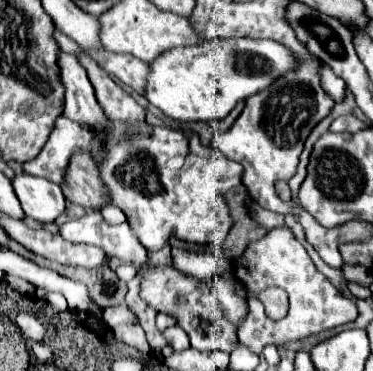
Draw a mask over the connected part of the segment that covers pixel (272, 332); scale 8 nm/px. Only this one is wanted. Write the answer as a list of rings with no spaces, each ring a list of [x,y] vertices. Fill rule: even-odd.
[[[285,225],[272,229],[262,240],[252,242],[246,248],[246,252],[234,262],[234,266],[236,266],[236,278],[246,288],[258,292],[270,286],[278,286],[288,292],[288,300],[290,300],[286,318],[273,320],[264,314],[264,308],[256,298],[250,298],[248,314],[238,328],[238,340],[254,354],[262,354],[266,344],[284,344],[290,340],[300,340],[304,336],[348,324],[356,318],[356,304],[344,298],[328,282],[328,278],[316,270],[304,246],[294,238],[294,234]]]

